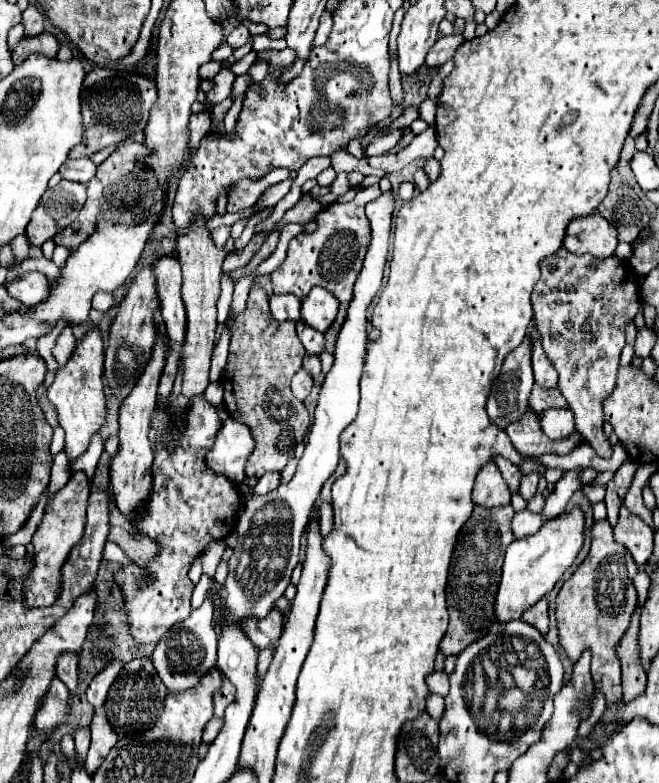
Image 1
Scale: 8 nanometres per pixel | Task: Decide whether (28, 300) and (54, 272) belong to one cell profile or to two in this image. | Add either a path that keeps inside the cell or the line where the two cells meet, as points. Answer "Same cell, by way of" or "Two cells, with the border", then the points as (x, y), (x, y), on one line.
Two cells, with the border (6, 284), (7, 282), (13, 282), (13, 280), (17, 280), (17, 278), (25, 274), (25, 272), (41, 272), (42, 274), (45, 274), (50, 284)

